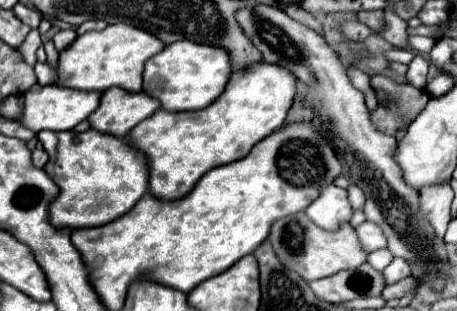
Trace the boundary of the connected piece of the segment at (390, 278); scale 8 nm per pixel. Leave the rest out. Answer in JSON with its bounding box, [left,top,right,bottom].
[383,258,411,286]

